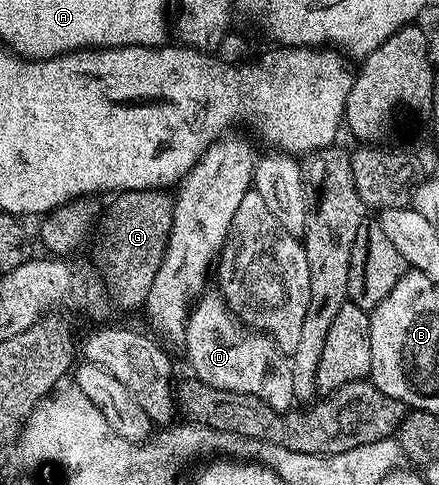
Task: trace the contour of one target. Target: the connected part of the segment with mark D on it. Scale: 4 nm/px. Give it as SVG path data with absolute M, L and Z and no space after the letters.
M204 291L194 301L181 342L187 346L187 360L195 371L194 379L217 386L217 390L253 394L278 412L290 412L296 407L288 357L271 337L248 328L232 314L218 291Z

